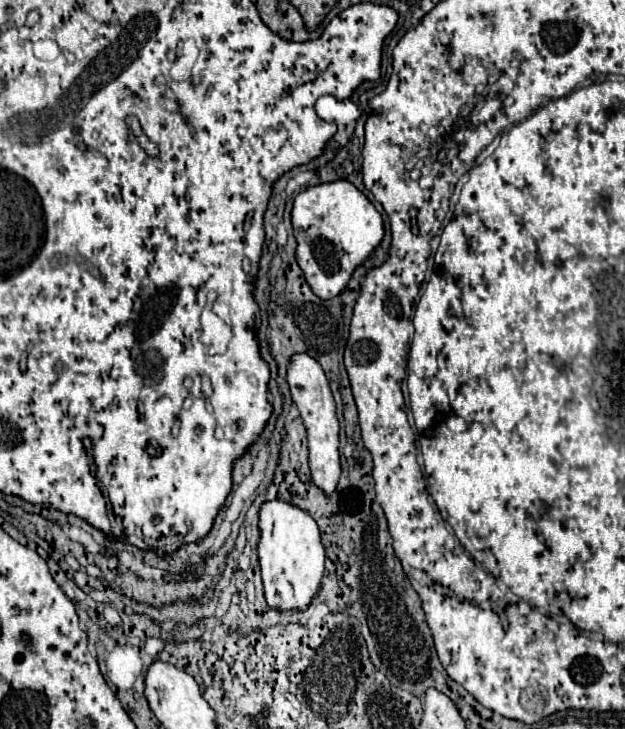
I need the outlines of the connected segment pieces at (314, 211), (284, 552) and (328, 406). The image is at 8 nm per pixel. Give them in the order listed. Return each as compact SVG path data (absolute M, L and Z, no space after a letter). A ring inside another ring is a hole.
M346 179L320 183L300 191L292 207L292 227L298 243L296 261L310 289L322 299L340 295L354 269L370 257L384 237L382 215L368 197Z
M272 499L262 503L258 527L258 559L268 605L276 609L304 609L320 589L320 579L324 575L324 545L316 521L308 511L294 503Z
M294 353L288 363L286 371L286 383L292 395L292 401L296 403L300 417L304 421L304 427L308 431L308 449L310 449L310 471L312 481L324 491L332 493L336 489L338 477L340 477L340 459L338 459L338 419L336 419L336 405L328 387L328 379L320 367L320 363L310 357L308 353Z

